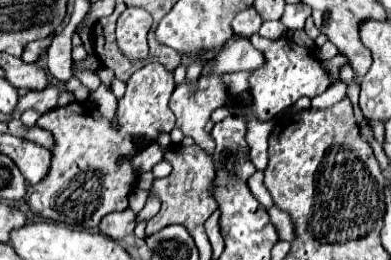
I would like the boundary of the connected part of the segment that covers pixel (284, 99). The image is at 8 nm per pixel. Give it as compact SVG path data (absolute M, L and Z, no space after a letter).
M254 34L250 41L266 56L266 64L260 67L260 70L253 71L249 78L250 107L258 116L258 120L262 120L262 122L272 120L276 114L280 114L282 110L292 106L298 98L302 98L302 96L314 98L332 84L328 74L322 70L320 60L304 46L294 44L288 36L282 36L278 40L266 40L266 38Z

